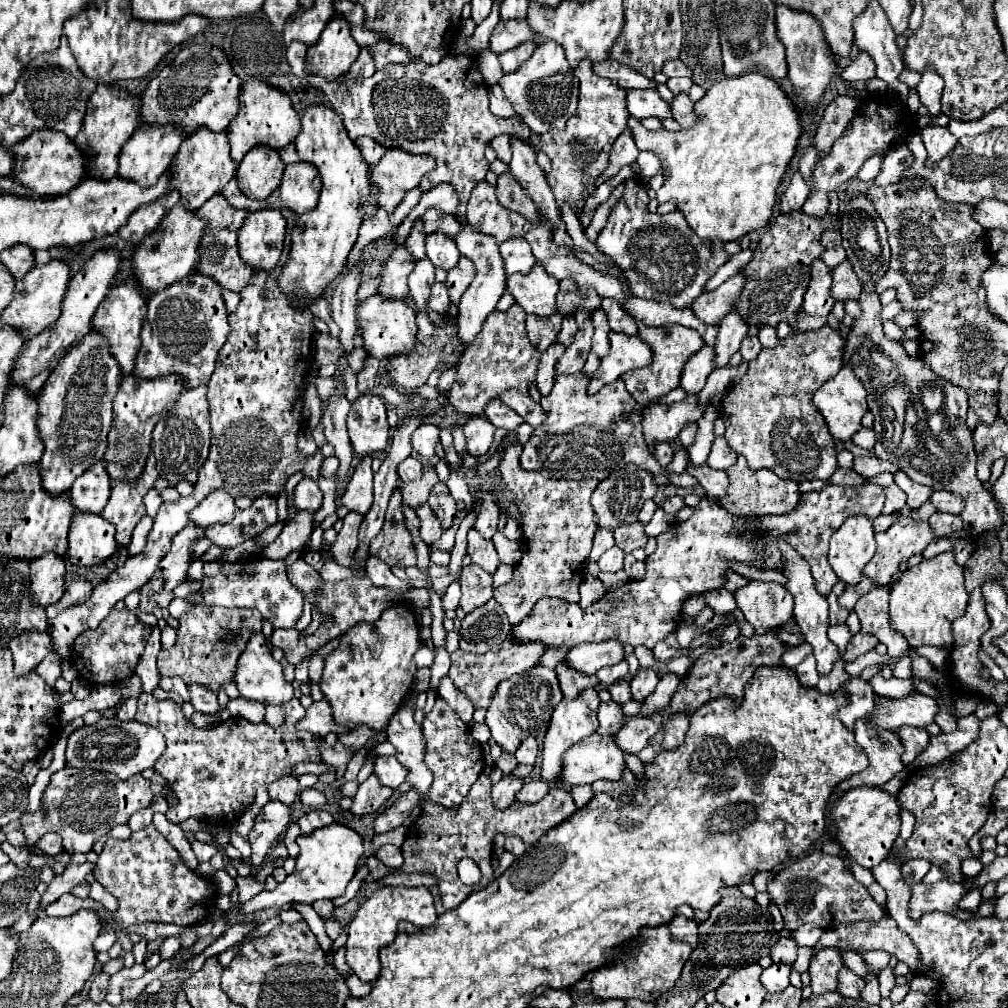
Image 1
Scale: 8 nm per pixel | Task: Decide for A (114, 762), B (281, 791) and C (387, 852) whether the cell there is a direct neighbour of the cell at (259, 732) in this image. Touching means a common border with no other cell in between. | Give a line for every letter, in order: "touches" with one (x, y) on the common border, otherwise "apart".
A: touches (160, 732)
B: touches (278, 779)
C: apart

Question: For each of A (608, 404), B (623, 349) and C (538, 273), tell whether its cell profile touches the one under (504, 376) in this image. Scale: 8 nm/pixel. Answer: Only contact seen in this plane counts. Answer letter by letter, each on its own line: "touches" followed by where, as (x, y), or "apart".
A: touches (545, 415)
B: apart
C: touches (521, 307)

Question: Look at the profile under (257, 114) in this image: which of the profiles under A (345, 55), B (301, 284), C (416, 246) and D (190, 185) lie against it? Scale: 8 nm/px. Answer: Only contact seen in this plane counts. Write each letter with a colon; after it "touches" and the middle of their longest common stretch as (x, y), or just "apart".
A: apart
B: touches (299, 130)
C: apart
D: touches (229, 149)

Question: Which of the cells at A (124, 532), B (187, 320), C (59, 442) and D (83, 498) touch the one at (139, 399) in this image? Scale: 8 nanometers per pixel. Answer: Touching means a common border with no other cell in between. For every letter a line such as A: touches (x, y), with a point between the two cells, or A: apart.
A: touches (138, 475)
B: touches (160, 377)
C: touches (112, 418)
D: touches (106, 469)

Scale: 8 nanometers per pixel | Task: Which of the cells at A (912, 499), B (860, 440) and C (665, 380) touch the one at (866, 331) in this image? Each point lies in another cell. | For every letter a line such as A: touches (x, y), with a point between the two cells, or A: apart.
A: touches (915, 481)
B: touches (875, 438)
C: apart

